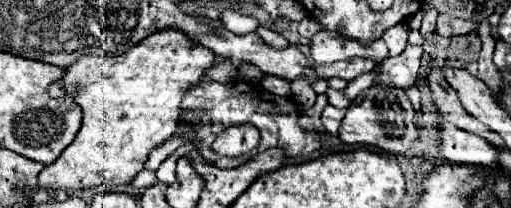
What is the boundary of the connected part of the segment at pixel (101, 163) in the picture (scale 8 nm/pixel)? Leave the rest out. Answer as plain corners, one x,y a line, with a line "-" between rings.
158,30
156,34
150,34
136,46
132,46
124,56
82,56
78,58
64,74
64,78
50,86
50,96
58,98
64,96
66,84
80,86
80,92
76,94
76,102
82,106
84,120
78,136
74,142
58,156
56,162
48,164
40,176
38,182
44,188
54,190
82,190
82,188
94,188
94,186
118,186
118,184
130,184
134,176
144,170
144,164
150,156
150,152
160,146
168,136
172,136
176,120
180,118
180,104
186,92
192,86
198,86
206,74
206,70
214,64
214,52
206,46
196,44
188,34
180,30

